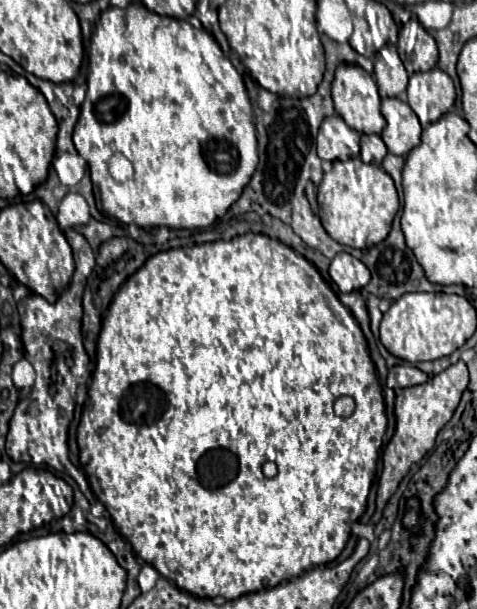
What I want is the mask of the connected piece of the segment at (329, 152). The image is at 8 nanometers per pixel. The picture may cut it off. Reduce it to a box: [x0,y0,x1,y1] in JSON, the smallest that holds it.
[317,115,359,161]

